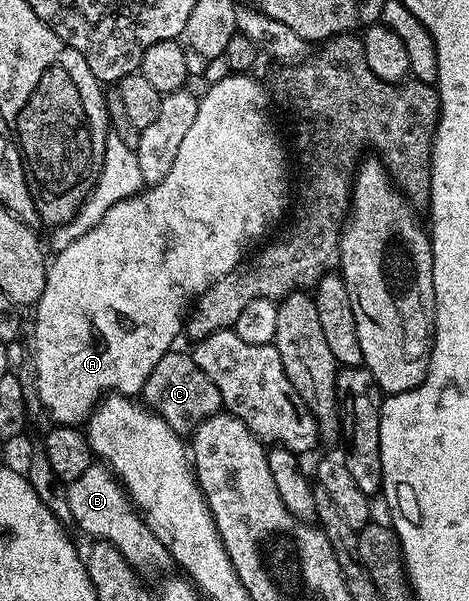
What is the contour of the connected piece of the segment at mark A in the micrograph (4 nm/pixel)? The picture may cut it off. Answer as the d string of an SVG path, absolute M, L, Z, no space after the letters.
M230 74L229 76L221 79L216 84L210 85L206 89L207 93L202 93L199 101L199 109L197 110L197 118L193 118L193 126L189 126L189 130L185 130L185 139L181 141L181 146L177 150L177 162L173 162L173 170L169 170L169 174L165 174L165 178L161 178L161 182L150 185L146 190L140 190L135 195L125 198L121 202L117 202L111 209L105 214L105 218L101 218L101 222L97 222L97 226L93 226L93 230L89 230L85 234L81 234L81 238L64 243L63 249L56 254L55 260L50 261L47 270L47 281L45 282L45 290L41 294L39 301L34 304L33 312L35 312L35 388L39 391L39 400L43 403L43 408L49 415L55 419L56 425L69 424L72 426L79 426L86 421L87 417L95 411L95 408L99 404L99 401L103 399L105 394L118 394L120 396L130 396L132 398L138 397L143 391L145 382L149 378L149 374L153 374L153 370L157 366L157 362L161 362L161 358L165 353L172 351L174 342L185 328L185 317L188 315L189 309L194 305L196 299L201 294L205 294L205 290L212 288L217 281L225 274L229 274L233 271L238 264L242 264L245 259L245 253L247 247L250 246L254 240L259 240L267 232L267 227L270 224L275 224L283 216L283 211L288 211L289 208L289 196L287 200L287 156L283 153L283 144L279 141L277 133L271 129L271 120L267 117L267 92L263 89L263 84L259 80L254 80L254 75L251 74Z

